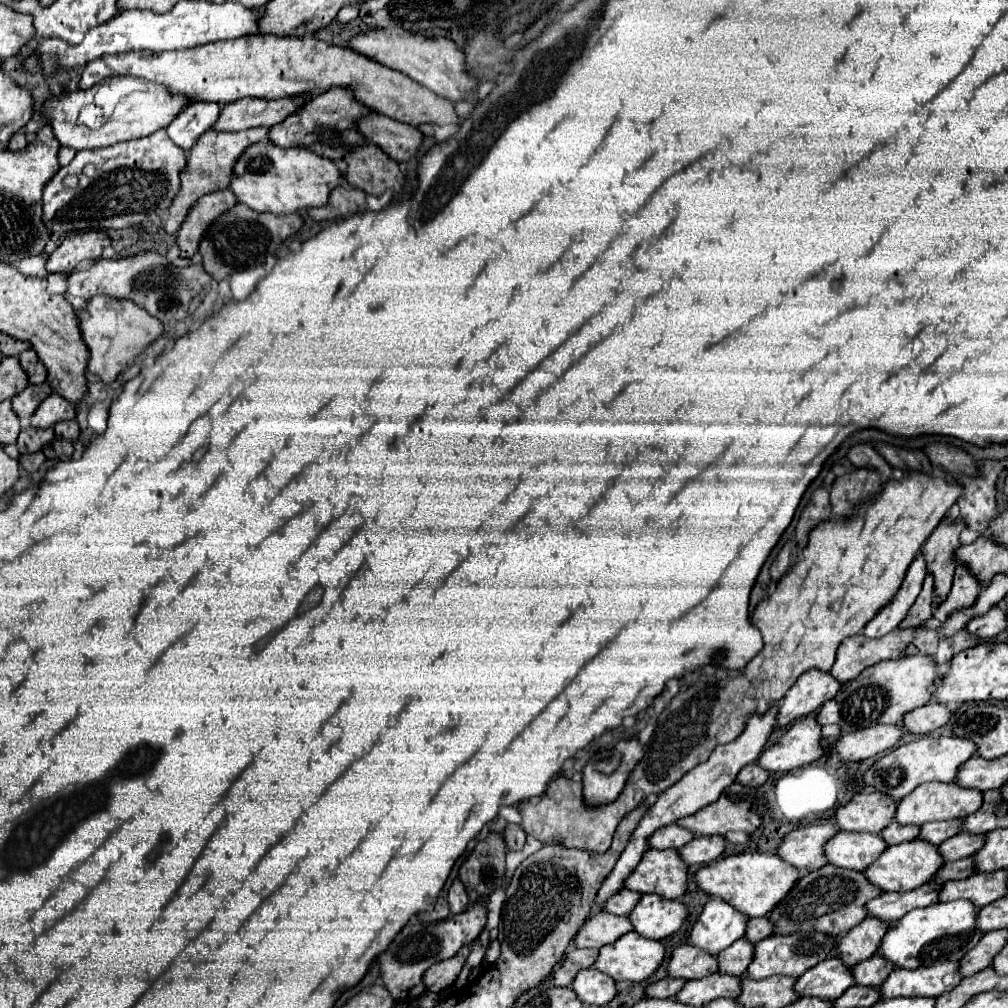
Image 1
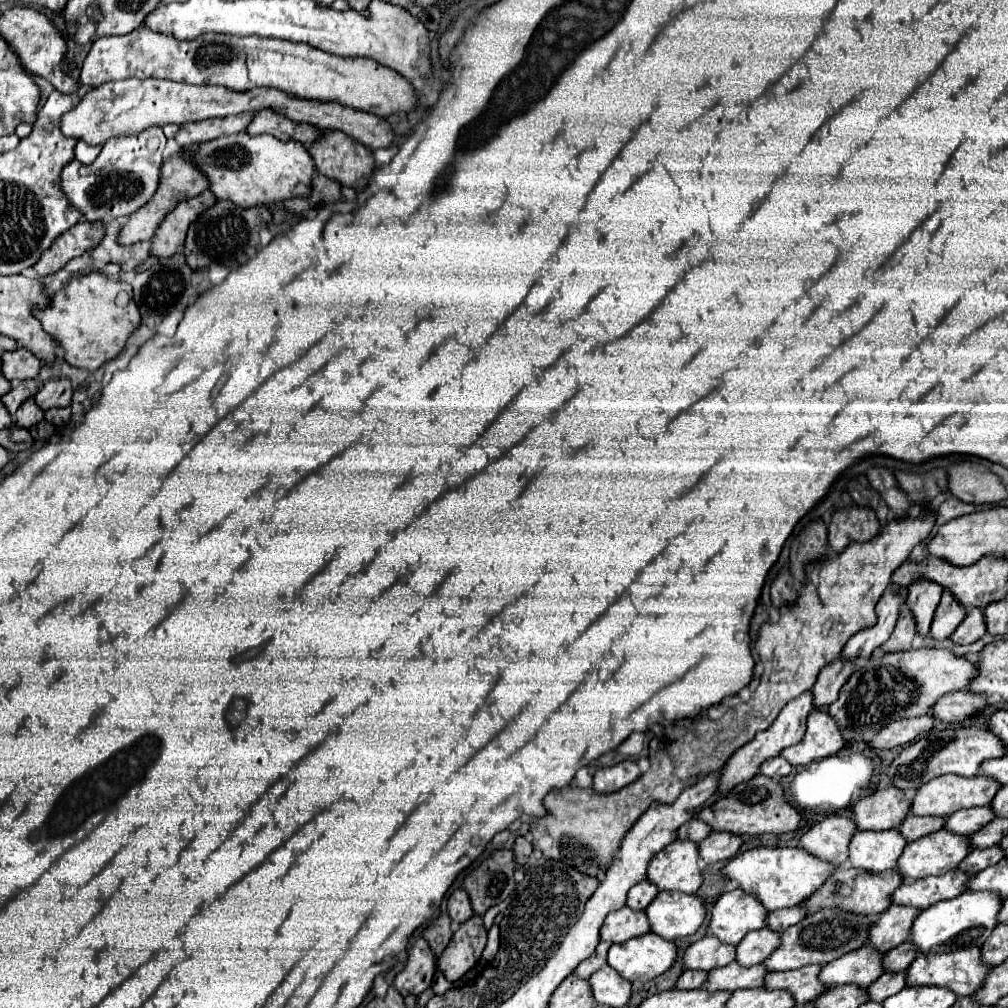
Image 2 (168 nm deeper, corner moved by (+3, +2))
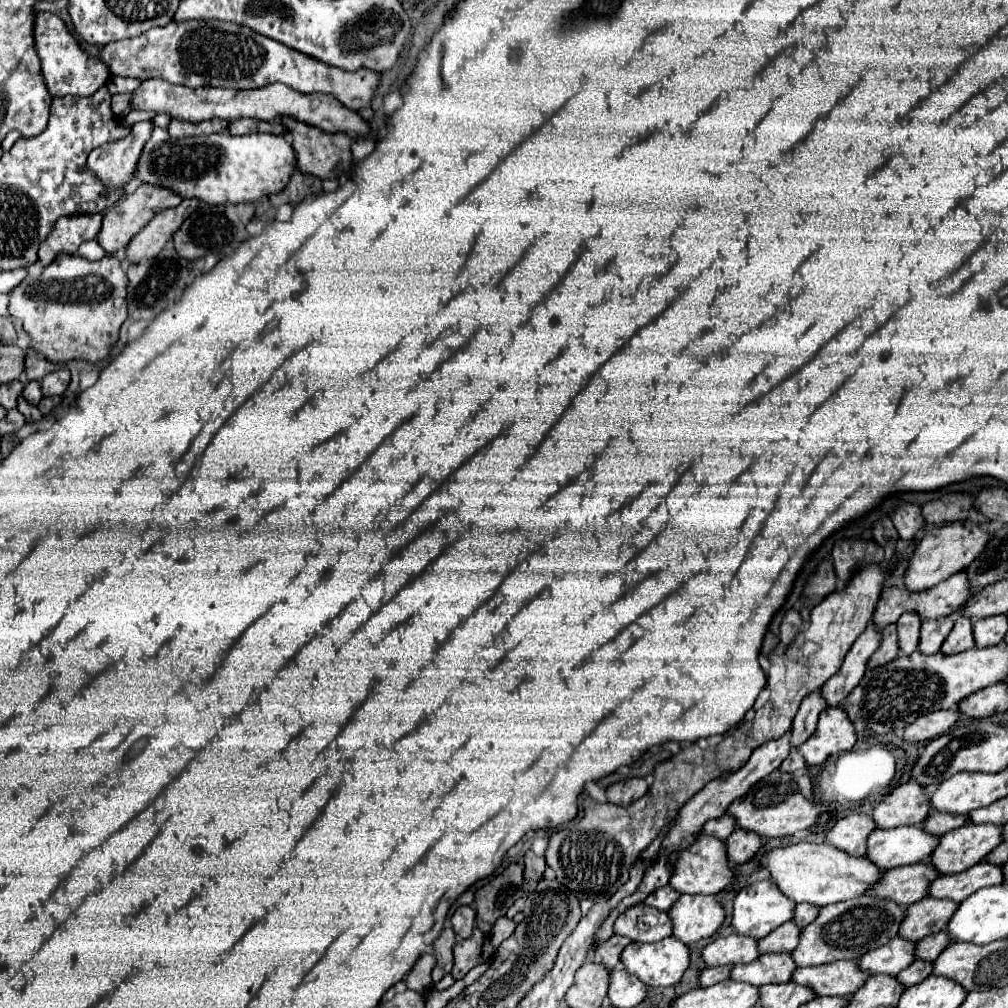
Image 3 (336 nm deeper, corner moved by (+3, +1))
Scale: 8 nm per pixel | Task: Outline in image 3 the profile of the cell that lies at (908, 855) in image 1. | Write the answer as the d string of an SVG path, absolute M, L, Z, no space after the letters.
M975 825L953 829L941 837L939 847L931 855L931 863L941 873L961 873L989 855L1003 839L1001 825Z

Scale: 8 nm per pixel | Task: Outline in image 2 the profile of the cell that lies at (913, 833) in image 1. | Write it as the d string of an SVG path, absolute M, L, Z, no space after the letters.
M909 816L901 822L899 832L903 834L903 838L907 838L907 842L913 842L921 836L927 836L931 832L937 832L939 828L943 828L943 818L917 818L917 816Z

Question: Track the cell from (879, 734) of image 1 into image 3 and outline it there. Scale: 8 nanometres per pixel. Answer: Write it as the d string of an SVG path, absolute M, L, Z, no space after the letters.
M933 711L933 713L927 713L923 717L919 717L915 723L911 723L907 729L905 729L905 739L907 741L929 741L929 739L935 739L939 735L943 735L949 727L955 725L955 721L959 719L961 711Z

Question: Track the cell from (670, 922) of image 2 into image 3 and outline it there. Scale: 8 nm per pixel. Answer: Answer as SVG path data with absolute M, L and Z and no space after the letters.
M681 895L669 917L673 919L673 935L689 945L713 937L725 921L725 909L715 897Z

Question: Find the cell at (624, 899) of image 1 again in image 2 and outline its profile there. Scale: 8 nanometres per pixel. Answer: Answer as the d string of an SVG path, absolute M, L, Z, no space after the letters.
M639 882L637 886L633 886L629 890L629 898L625 902L625 906L629 906L631 910L645 910L645 906L657 896L657 888L649 882Z

